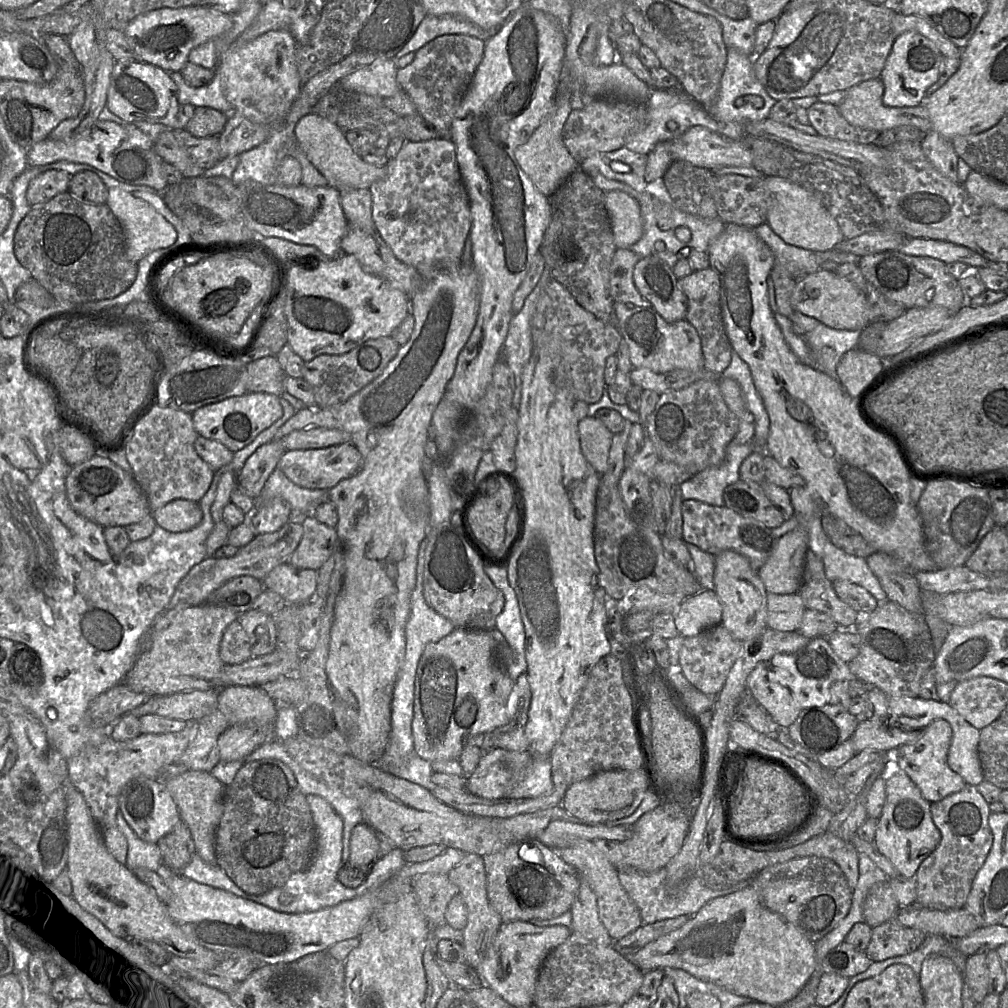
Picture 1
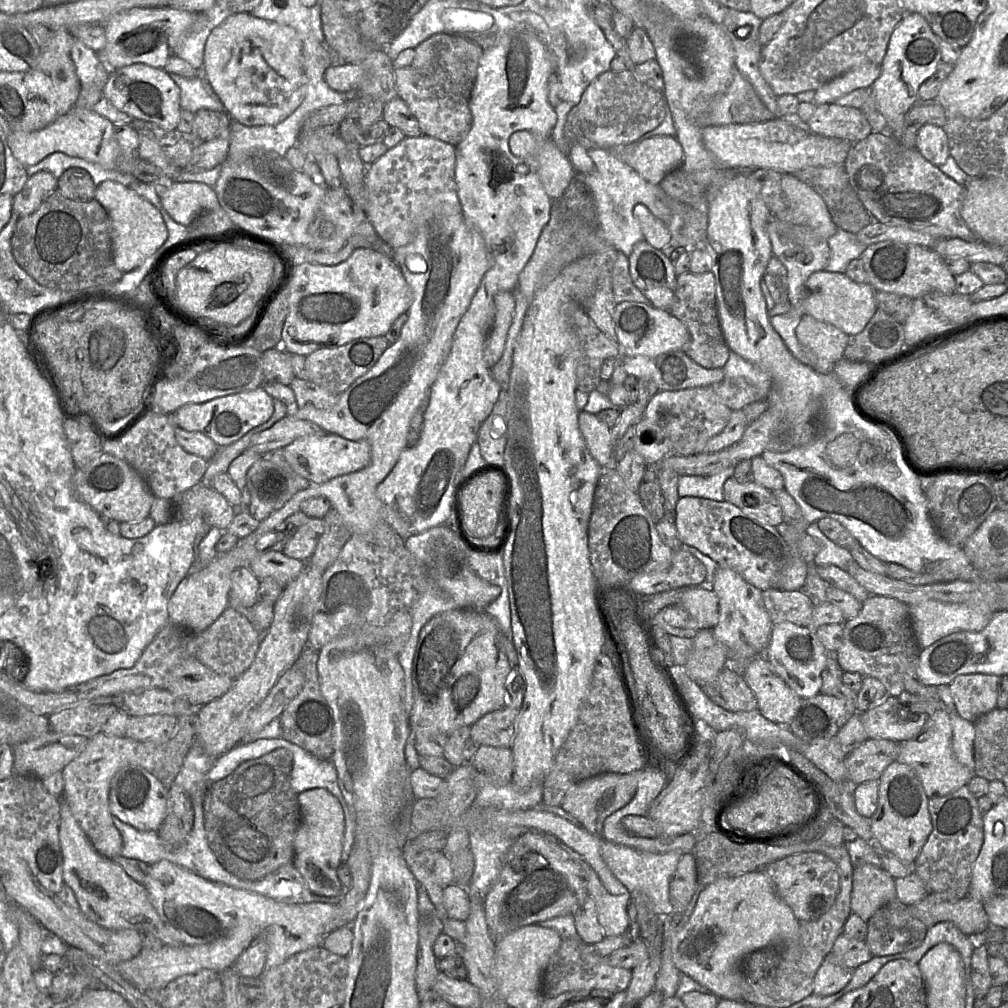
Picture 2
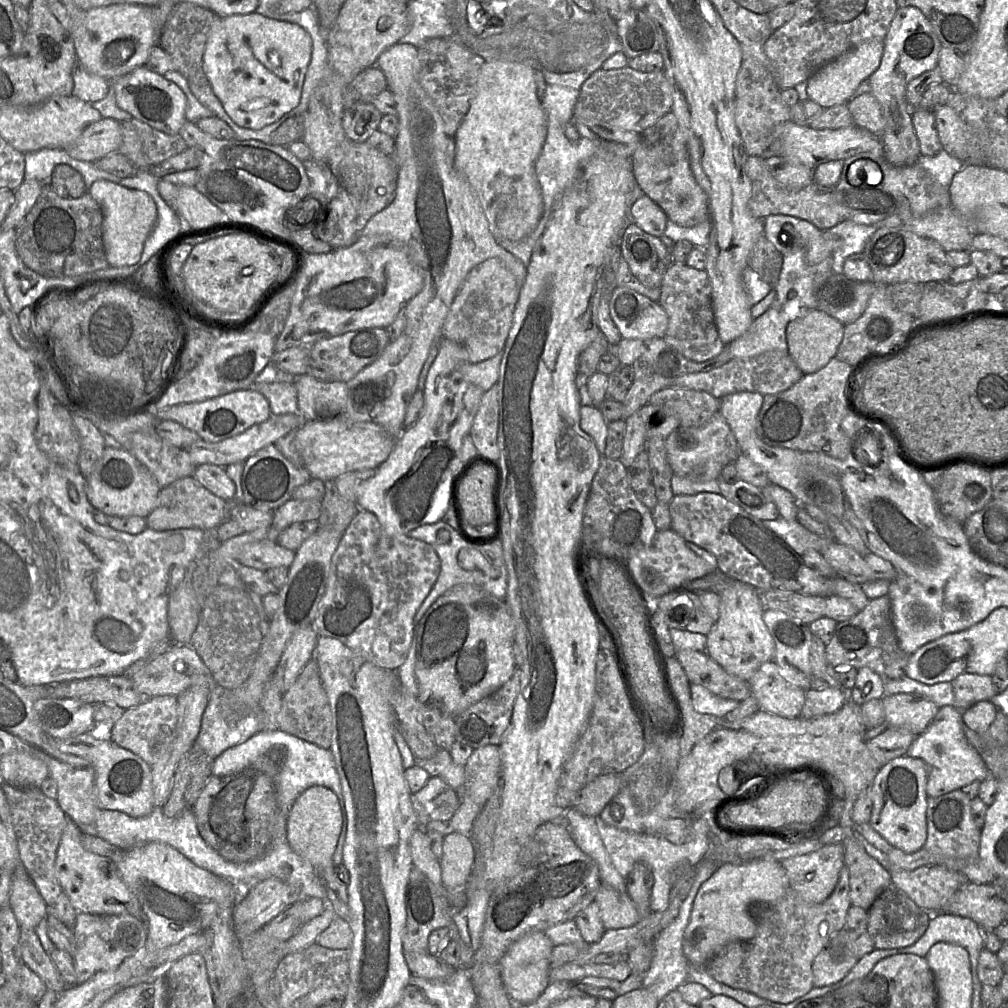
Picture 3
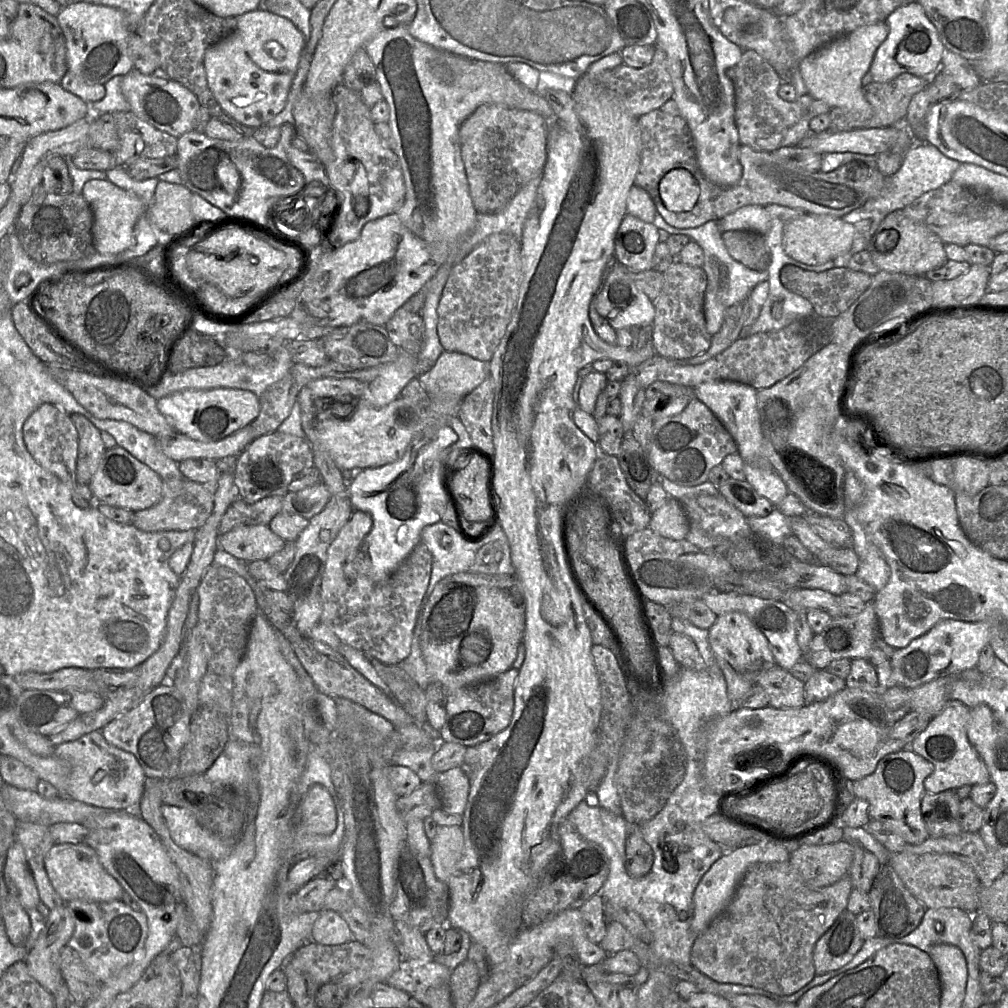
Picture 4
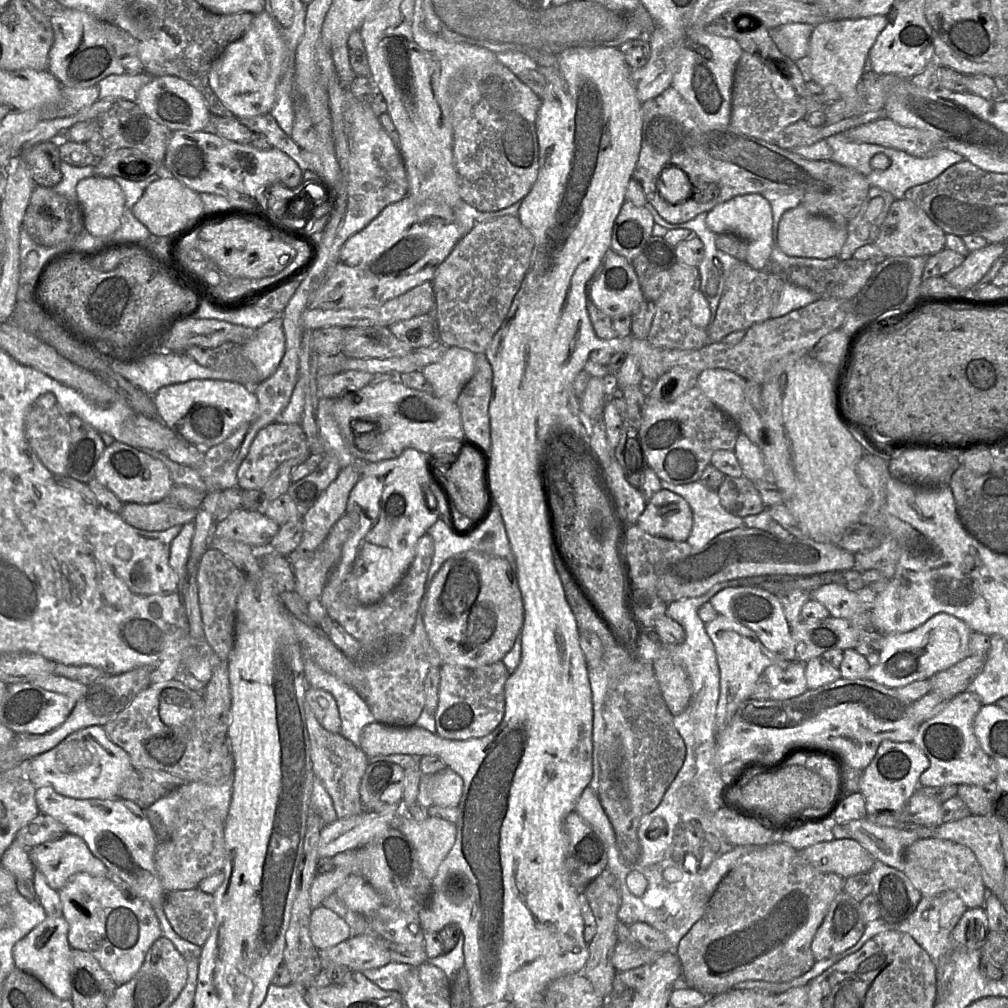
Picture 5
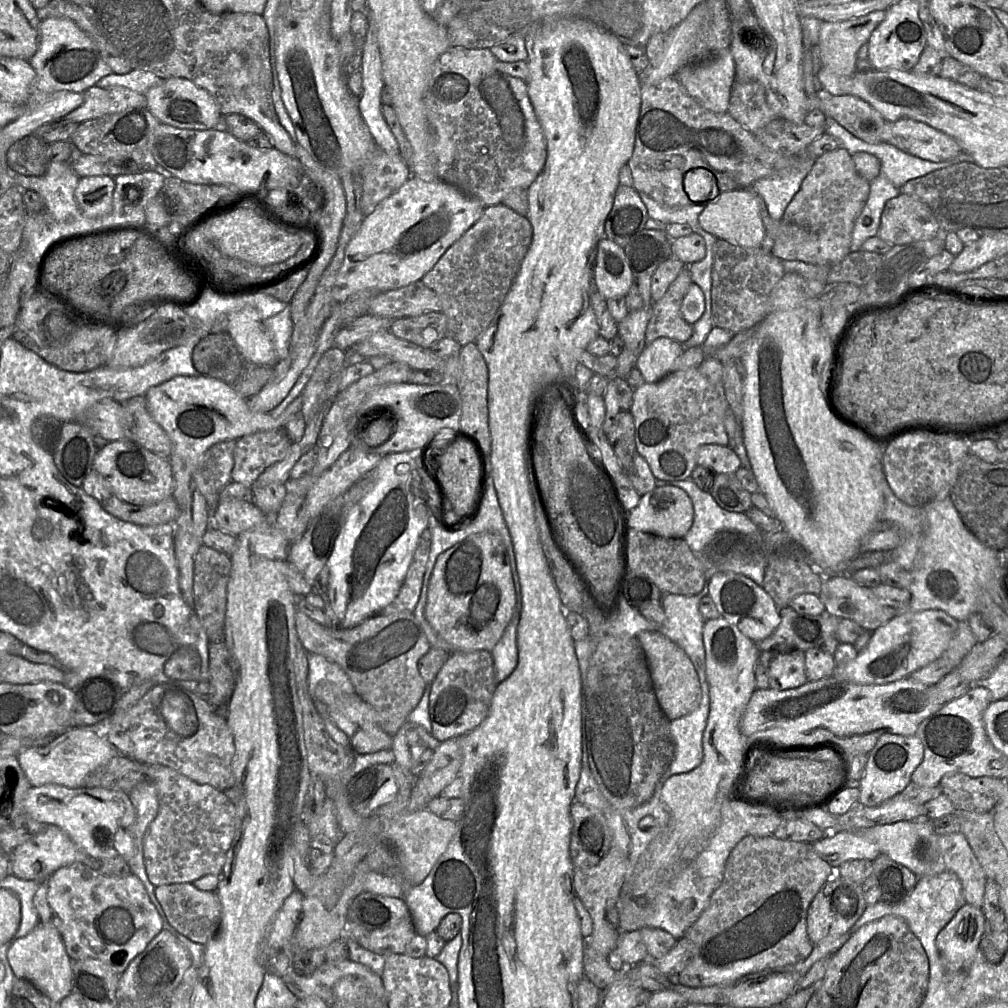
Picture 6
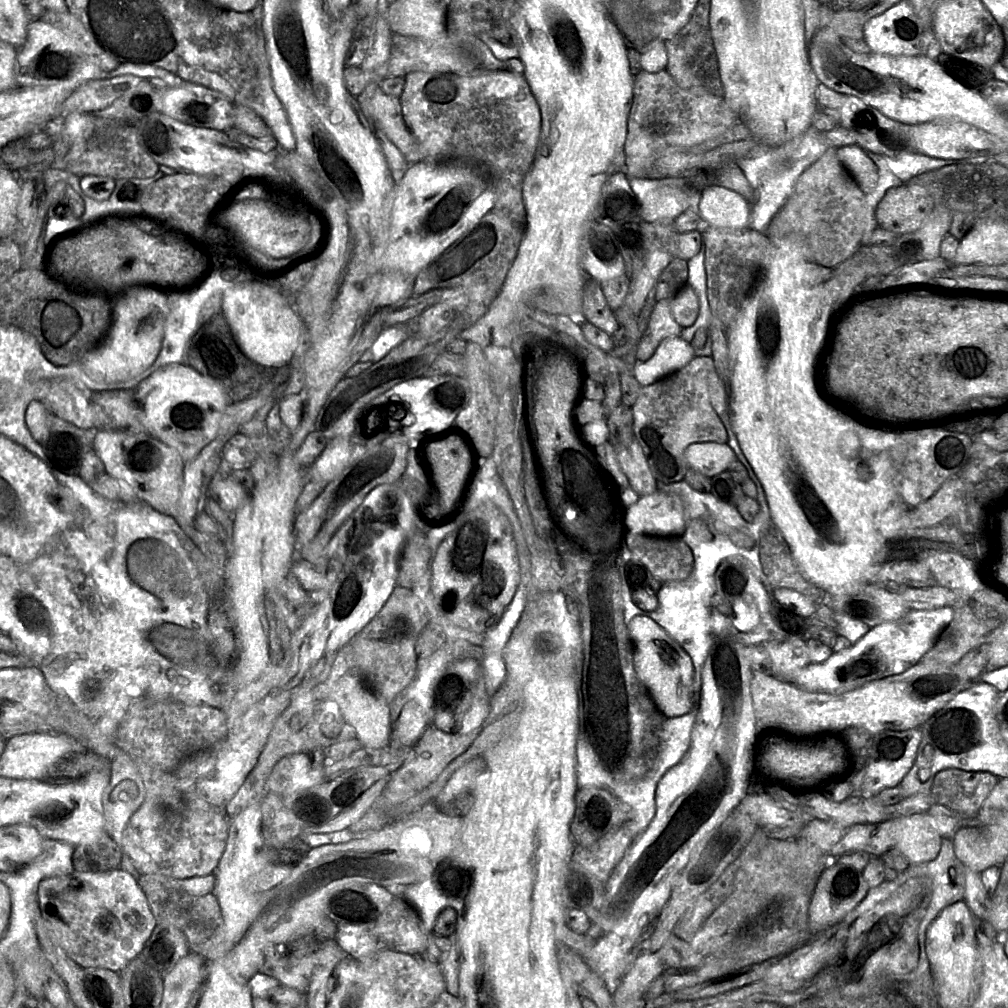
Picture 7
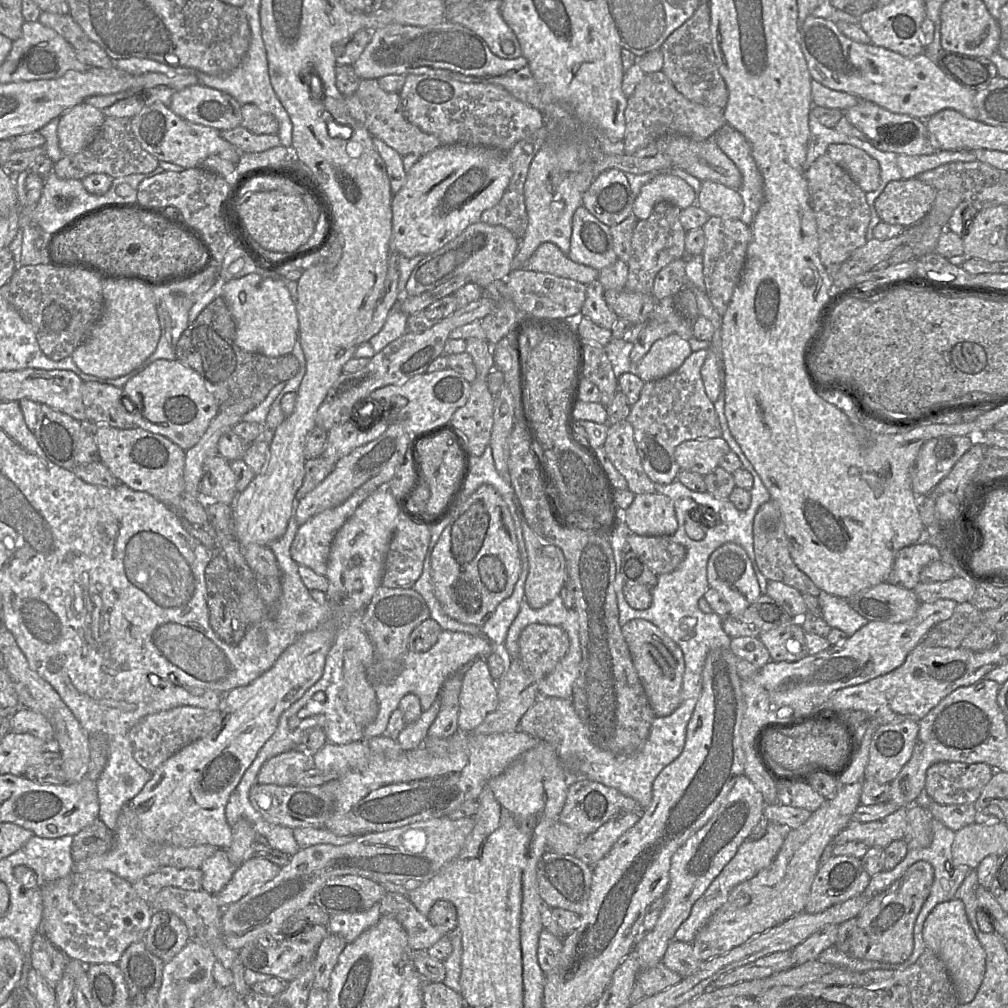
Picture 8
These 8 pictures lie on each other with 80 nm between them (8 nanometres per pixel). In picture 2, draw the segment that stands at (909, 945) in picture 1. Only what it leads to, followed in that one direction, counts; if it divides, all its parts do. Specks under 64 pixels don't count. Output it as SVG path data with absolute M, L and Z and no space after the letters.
M898 898L879 908L868 920L866 943L873 956L888 956L915 949L928 927L913 916Z

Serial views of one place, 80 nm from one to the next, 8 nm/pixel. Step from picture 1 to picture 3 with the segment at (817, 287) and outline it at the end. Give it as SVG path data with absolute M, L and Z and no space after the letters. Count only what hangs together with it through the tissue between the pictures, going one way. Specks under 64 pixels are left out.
M842 274L833 275L818 292L818 308L844 325L864 313L874 292L874 282L849 281Z

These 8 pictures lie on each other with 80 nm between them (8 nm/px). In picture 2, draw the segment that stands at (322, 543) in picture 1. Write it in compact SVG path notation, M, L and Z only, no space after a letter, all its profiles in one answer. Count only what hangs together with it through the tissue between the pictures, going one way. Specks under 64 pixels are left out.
M309 518L287 541L282 553L287 557L308 562L315 552L319 537L325 529L322 519Z

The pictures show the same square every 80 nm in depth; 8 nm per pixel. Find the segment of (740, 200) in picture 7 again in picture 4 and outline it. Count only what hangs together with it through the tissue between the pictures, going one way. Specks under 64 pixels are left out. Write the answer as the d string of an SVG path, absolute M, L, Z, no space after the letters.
M747 205L717 220L721 232L749 231L765 235L771 226L767 208L760 205Z

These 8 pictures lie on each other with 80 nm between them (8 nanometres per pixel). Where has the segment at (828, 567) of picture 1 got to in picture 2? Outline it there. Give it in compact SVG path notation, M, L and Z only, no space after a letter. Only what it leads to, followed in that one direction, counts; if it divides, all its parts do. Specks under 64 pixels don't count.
M816 522L810 524L806 532L821 544L821 549L814 560L816 565L835 565L848 572L850 565L856 562L850 551L831 541Z

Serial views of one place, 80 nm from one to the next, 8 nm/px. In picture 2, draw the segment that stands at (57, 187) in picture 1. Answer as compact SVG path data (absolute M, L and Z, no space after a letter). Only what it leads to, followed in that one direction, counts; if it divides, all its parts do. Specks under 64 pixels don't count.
M47 171L30 176L23 189L13 196L13 213L20 218L35 212L43 200L57 190L58 178Z

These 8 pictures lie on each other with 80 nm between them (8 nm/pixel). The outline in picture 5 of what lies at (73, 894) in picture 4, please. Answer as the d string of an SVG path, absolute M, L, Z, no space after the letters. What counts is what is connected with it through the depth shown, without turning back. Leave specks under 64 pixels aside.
M70 832L57 840L33 846L28 849L28 852L34 868L42 872L49 885L58 892L71 877L79 873L111 878L107 867L91 853L86 843Z

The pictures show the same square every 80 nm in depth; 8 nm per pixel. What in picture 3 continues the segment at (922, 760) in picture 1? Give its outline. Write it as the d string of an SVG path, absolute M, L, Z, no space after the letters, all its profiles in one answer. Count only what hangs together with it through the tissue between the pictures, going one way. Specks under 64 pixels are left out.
M954 705L939 708L926 730L916 736L905 755L923 760L929 769L926 791L929 797L939 797L978 780L989 777L988 768L979 751L967 740L963 713Z

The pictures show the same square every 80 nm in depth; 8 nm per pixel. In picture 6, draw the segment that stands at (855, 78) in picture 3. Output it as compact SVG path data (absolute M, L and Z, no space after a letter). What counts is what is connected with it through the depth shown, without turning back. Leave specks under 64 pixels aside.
M878 10L844 21L822 21L818 39L821 67L840 76L857 71L860 48L885 15L886 11Z

